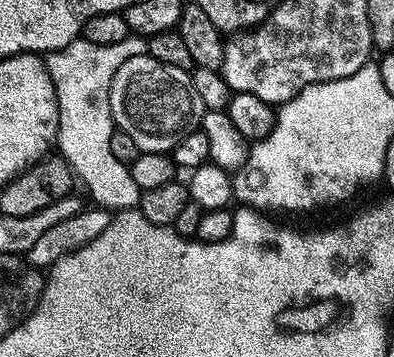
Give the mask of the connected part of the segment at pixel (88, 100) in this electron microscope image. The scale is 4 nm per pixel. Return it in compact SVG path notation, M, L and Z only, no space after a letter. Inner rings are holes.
M131 36L120 40L120 44L92 44L85 40L69 42L64 48L51 50L45 55L46 71L54 85L56 100L58 101L58 137L56 150L61 157L66 159L70 169L74 171L77 181L86 185L90 198L95 207L117 212L132 210L139 205L140 191L132 178L130 166L125 162L116 160L112 156L112 136L116 129L110 111L110 89L112 76L116 76L116 68L124 64L124 60L132 60L132 56L146 53L146 39Z

